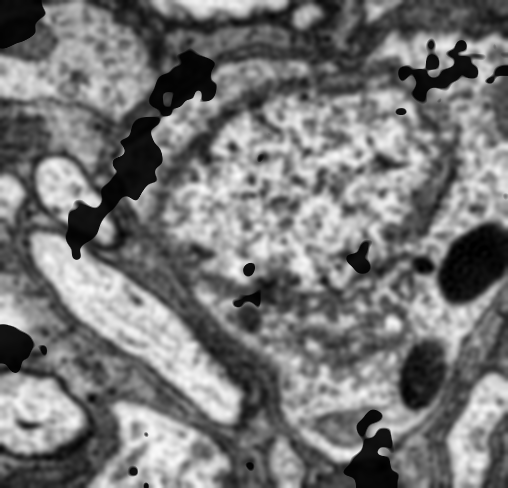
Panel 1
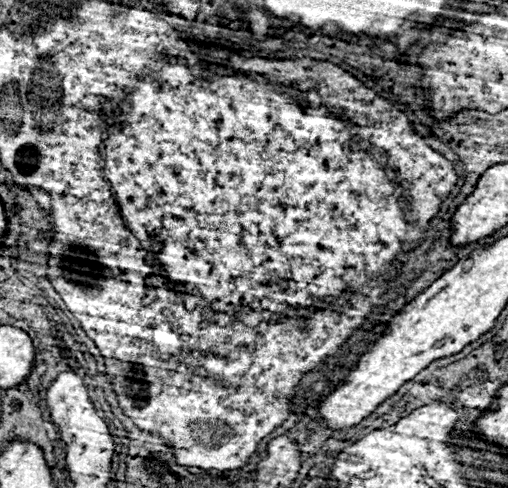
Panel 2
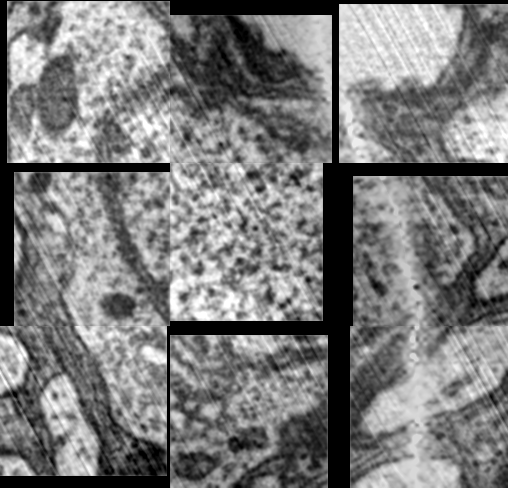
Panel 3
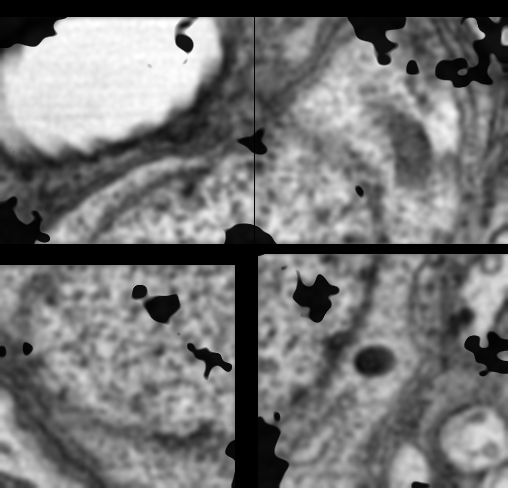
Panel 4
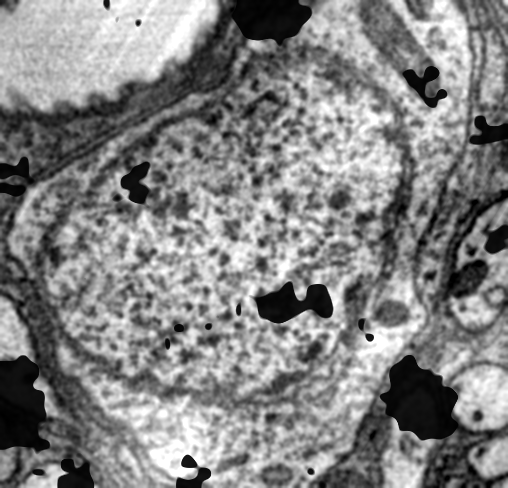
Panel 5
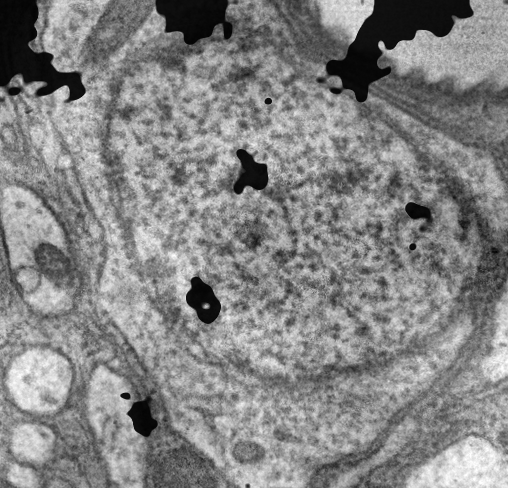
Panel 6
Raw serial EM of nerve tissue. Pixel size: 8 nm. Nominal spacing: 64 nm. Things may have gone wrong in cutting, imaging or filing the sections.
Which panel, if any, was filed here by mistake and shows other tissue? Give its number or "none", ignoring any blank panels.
none

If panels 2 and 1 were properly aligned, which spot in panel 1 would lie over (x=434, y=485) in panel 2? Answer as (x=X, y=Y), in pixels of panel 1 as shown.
(x=117, y=474)

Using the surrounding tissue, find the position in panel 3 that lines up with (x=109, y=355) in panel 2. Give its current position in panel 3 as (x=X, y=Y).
(x=97, y=363)

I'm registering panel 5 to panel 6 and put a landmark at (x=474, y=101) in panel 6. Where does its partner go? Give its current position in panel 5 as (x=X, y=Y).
(x=41, y=128)

